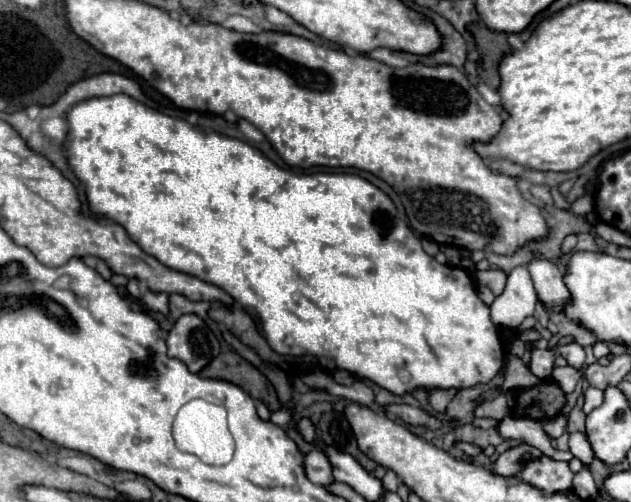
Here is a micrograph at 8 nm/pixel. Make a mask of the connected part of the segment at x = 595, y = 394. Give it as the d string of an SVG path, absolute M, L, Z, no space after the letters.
M592 386L584 392L584 400L586 400L586 402L584 402L584 412L586 412L586 414L588 414L588 412L594 408L594 404L602 398L602 394L604 394L604 392L602 392L600 388L592 388Z

